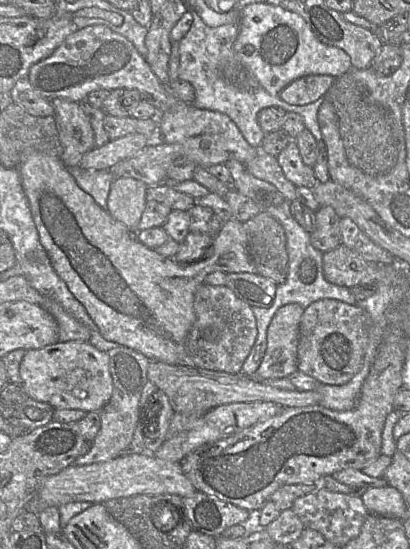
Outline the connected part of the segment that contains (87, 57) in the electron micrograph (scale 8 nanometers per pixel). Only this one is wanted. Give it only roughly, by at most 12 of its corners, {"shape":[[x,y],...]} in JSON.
{"shape":[[77,29],[27,78],[49,100],[134,89],[162,111],[181,101],[132,42]]}

